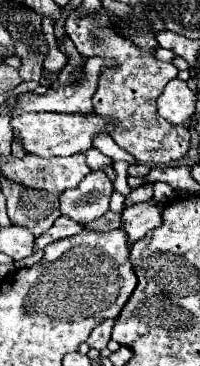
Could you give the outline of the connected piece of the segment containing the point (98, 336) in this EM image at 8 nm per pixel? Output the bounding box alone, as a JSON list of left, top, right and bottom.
[88,320,114,350]

